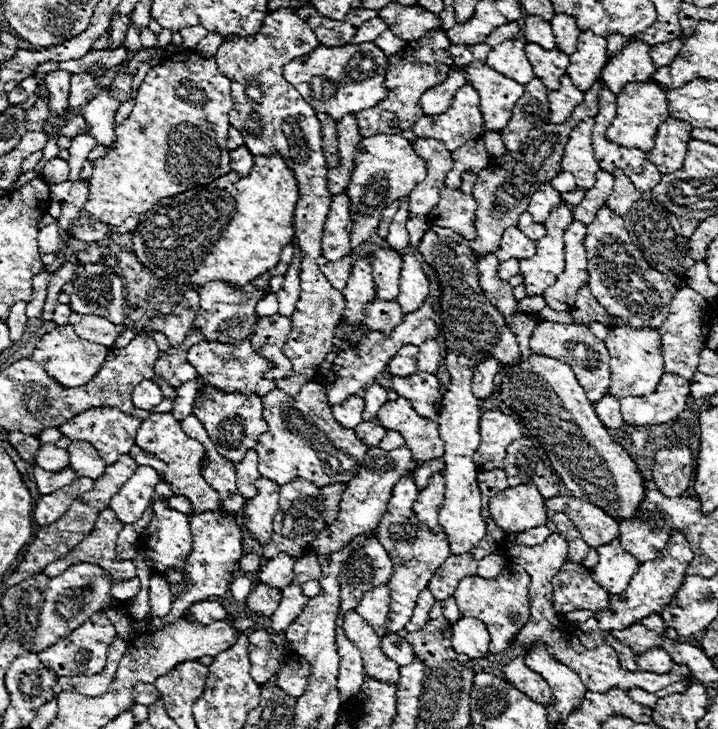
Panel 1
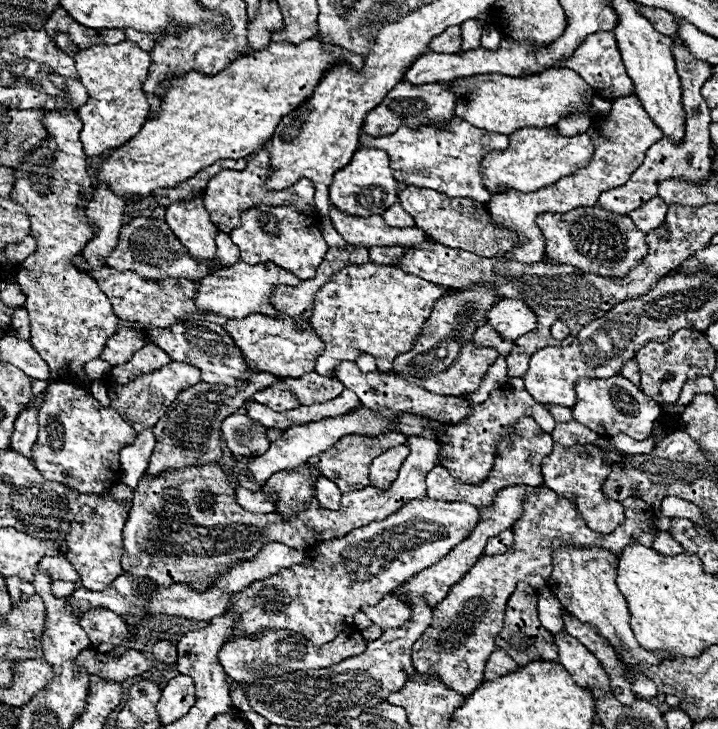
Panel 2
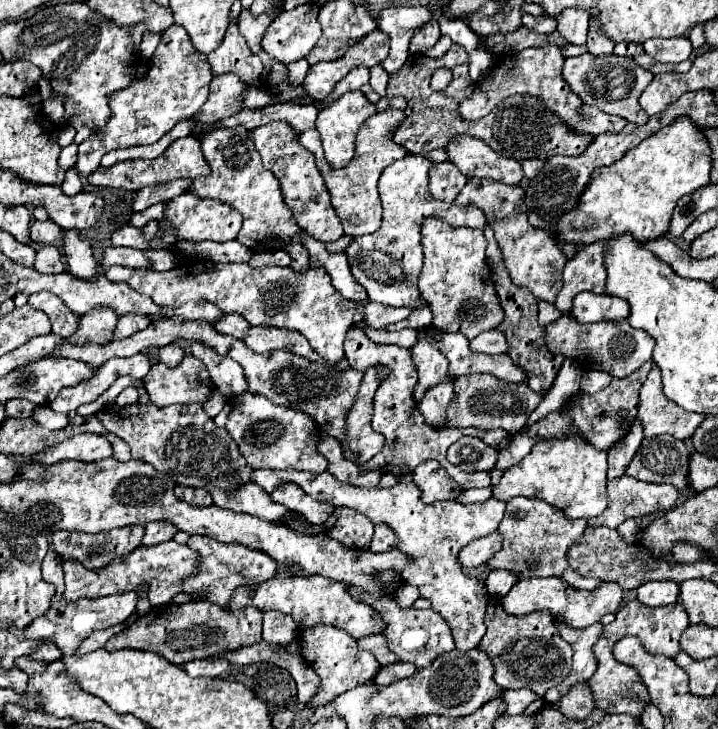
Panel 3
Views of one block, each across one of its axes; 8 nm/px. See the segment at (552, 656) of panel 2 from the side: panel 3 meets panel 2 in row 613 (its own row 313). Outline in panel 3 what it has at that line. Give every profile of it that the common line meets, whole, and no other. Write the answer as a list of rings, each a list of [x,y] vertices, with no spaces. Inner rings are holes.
[[[490,226],[484,228],[484,236],[486,236],[486,242],[488,242],[486,260],[488,260],[488,264],[492,268],[492,274],[494,274],[496,294],[500,298],[500,304],[502,304],[504,312],[506,312],[506,320],[498,326],[498,330],[508,336],[508,342],[510,342],[510,352],[508,354],[528,374],[528,386],[532,390],[540,392],[540,394],[546,394],[546,392],[550,392],[550,386],[552,386],[552,382],[554,382],[554,378],[556,378],[556,374],[558,374],[558,370],[564,362],[564,356],[554,356],[554,354],[548,352],[546,342],[544,342],[544,328],[538,324],[536,298],[534,298],[534,294],[530,294],[530,290],[512,284]]]

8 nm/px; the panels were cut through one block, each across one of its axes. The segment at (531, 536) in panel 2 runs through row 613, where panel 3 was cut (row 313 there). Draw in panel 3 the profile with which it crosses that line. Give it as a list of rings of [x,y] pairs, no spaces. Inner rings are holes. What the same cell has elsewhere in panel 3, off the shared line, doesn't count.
[[[428,218],[422,224],[422,248],[424,266],[420,272],[418,288],[434,314],[434,326],[444,332],[460,332],[468,340],[480,332],[498,328],[504,320],[504,310],[498,302],[490,278],[490,266],[486,262],[486,240],[482,230],[454,228],[442,220]]]

